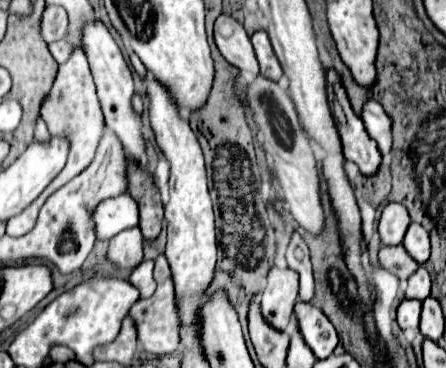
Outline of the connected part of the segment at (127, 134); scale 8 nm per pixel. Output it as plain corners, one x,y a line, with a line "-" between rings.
91,24
91,28
85,28
83,32
83,46
85,46
85,54
97,84
97,96
105,114
105,124
107,128
111,128
121,140
123,146
127,148
129,156
139,164
145,166
147,160
147,140
145,140
145,132
143,132
143,116
137,114
133,110
131,98
135,94
135,84
133,84
133,74
117,46
117,42
113,40
113,36
109,34
109,30
103,24

